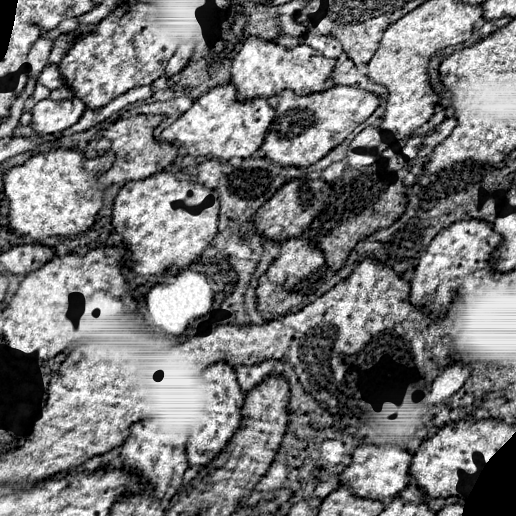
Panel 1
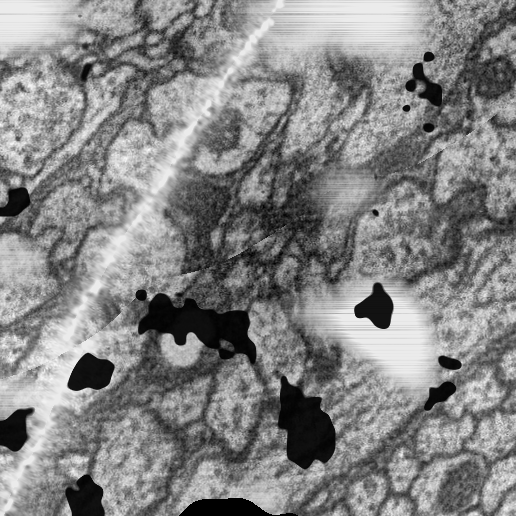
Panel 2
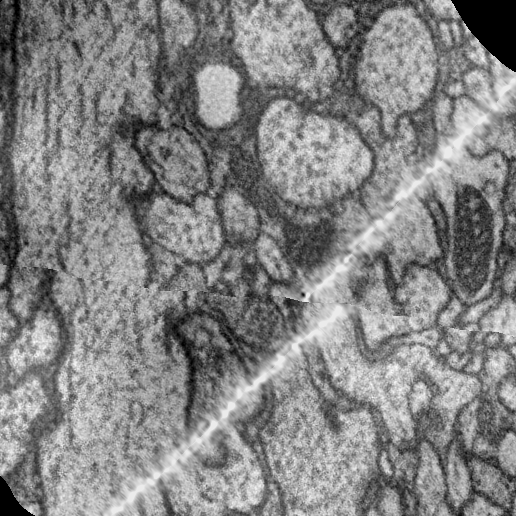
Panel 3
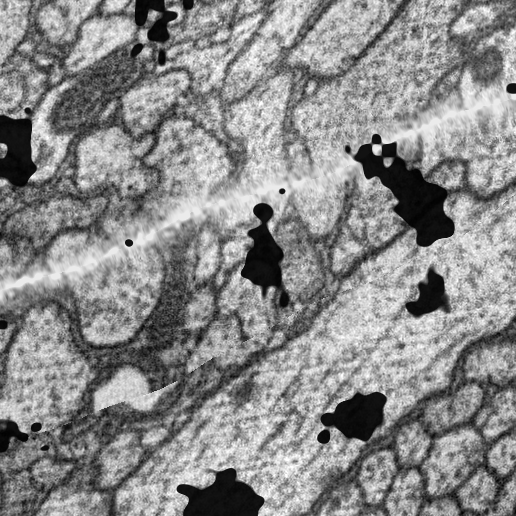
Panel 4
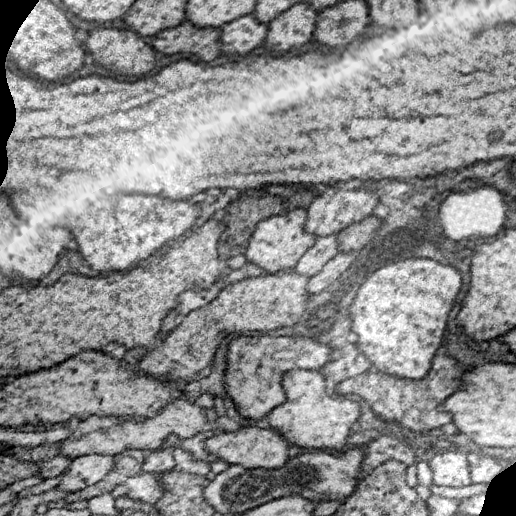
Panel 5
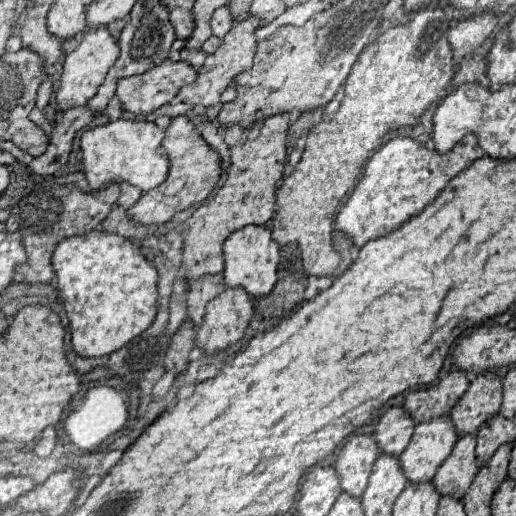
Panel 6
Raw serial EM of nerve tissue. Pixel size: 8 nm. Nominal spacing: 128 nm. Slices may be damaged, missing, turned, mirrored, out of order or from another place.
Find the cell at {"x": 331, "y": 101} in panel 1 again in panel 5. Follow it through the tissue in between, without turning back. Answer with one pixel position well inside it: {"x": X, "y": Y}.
{"x": 257, "y": 363}

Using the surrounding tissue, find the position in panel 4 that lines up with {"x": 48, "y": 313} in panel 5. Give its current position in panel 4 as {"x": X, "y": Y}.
{"x": 384, "y": 98}

